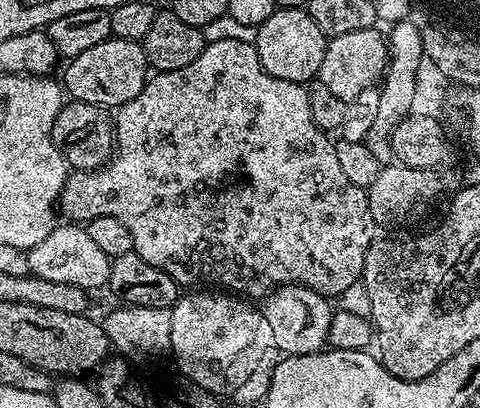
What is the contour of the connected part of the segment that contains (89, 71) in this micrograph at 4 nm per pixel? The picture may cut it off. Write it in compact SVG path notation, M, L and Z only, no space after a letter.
M114 37L102 40L102 44L82 52L82 56L67 59L65 66L68 67L64 70L62 86L67 97L105 108L119 108L122 104L134 100L134 96L142 92L150 77L150 67L143 45Z

